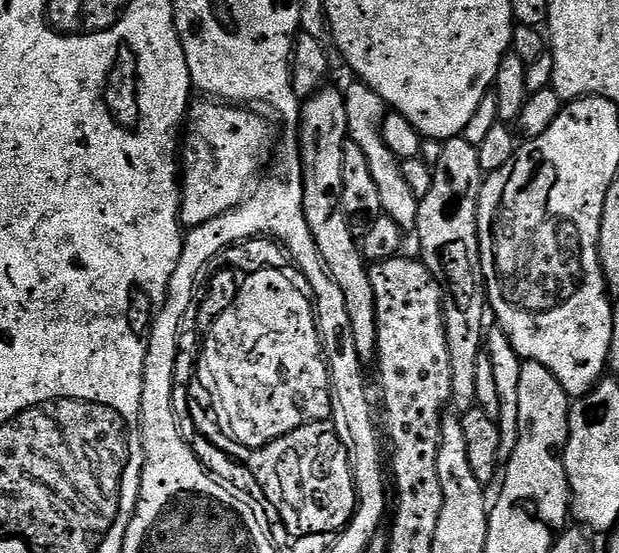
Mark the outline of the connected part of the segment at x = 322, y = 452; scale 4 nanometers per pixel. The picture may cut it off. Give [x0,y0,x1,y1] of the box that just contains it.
[248,420,356,533]

